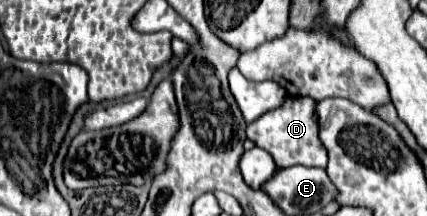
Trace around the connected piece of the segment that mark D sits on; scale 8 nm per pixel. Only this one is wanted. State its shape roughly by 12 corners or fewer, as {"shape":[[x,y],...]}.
{"shape":[[286,99],[246,129],[276,165],[326,167],[316,101]]}

